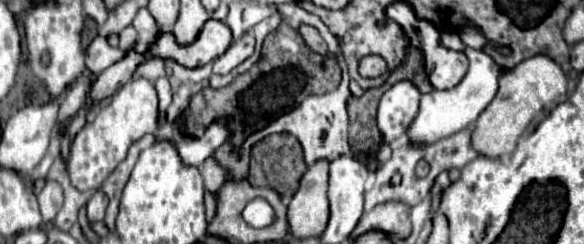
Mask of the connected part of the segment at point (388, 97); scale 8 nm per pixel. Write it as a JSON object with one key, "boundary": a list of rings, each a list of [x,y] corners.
{"boundary":[[[398,81],[379,101],[376,121],[386,143],[402,137],[420,111],[420,93],[410,81]]]}

